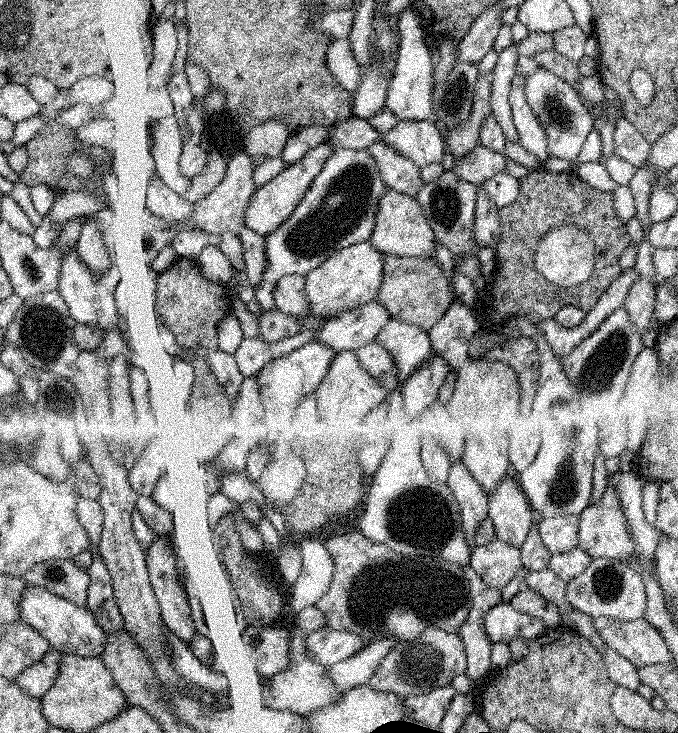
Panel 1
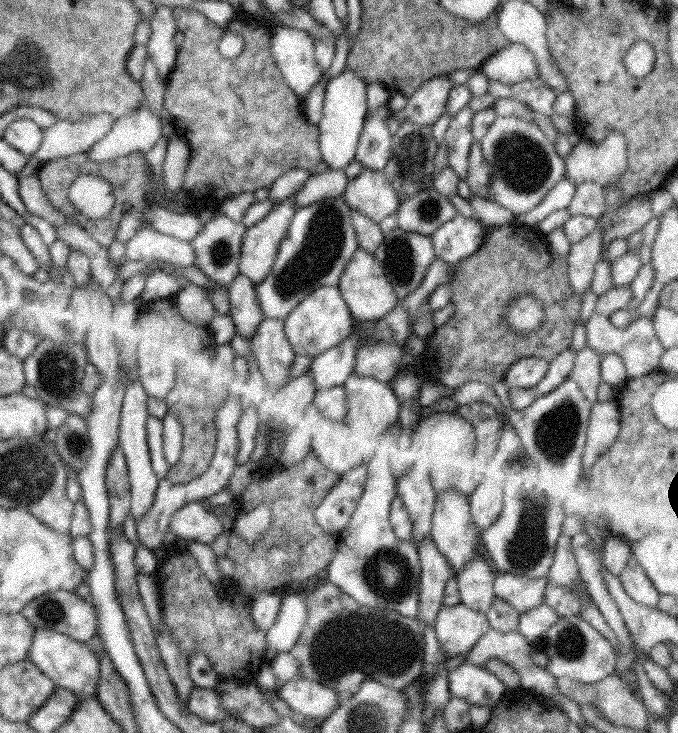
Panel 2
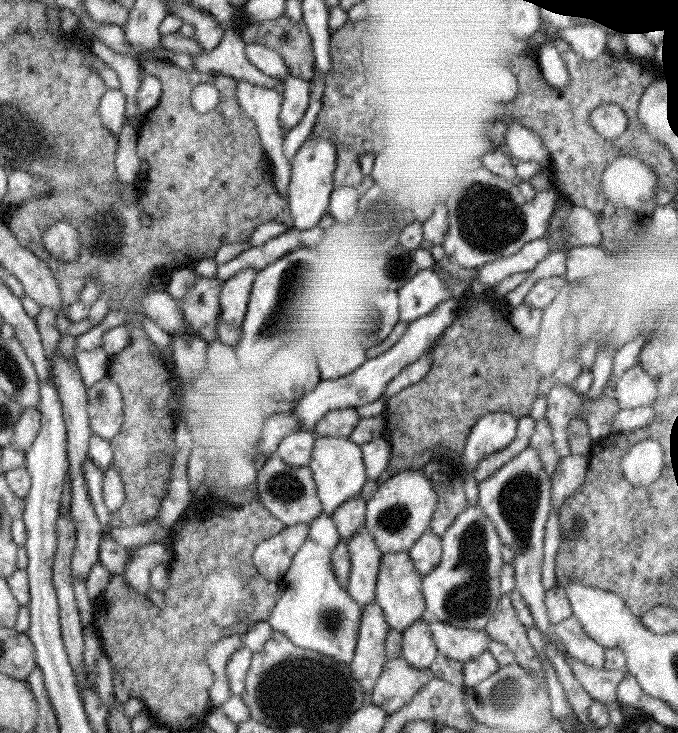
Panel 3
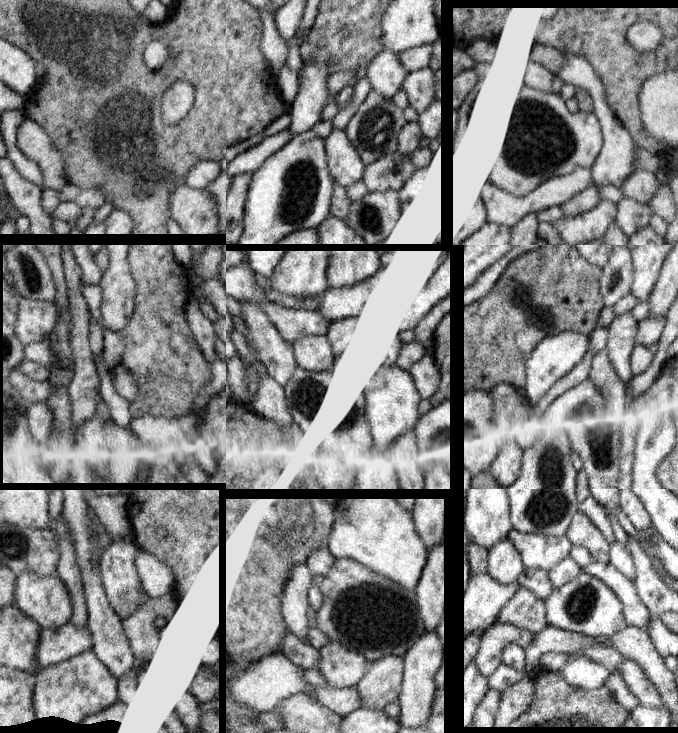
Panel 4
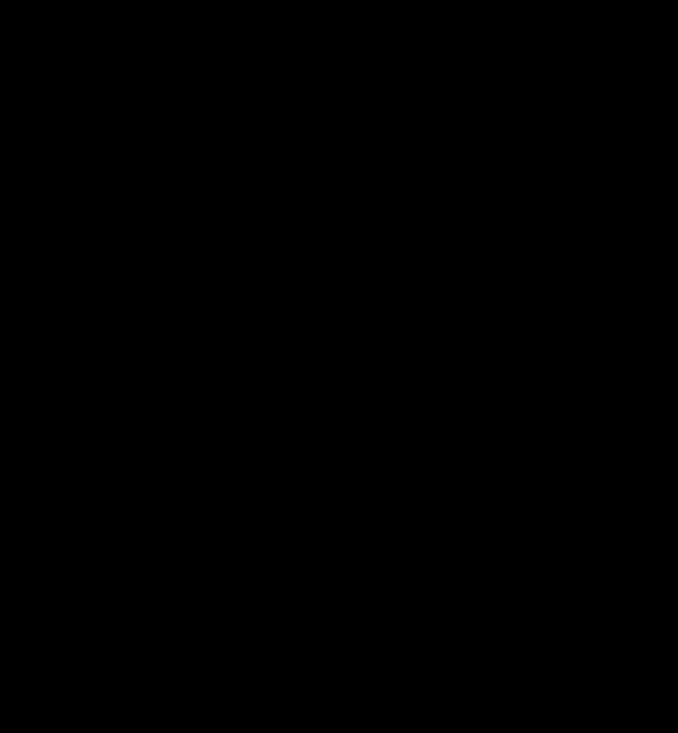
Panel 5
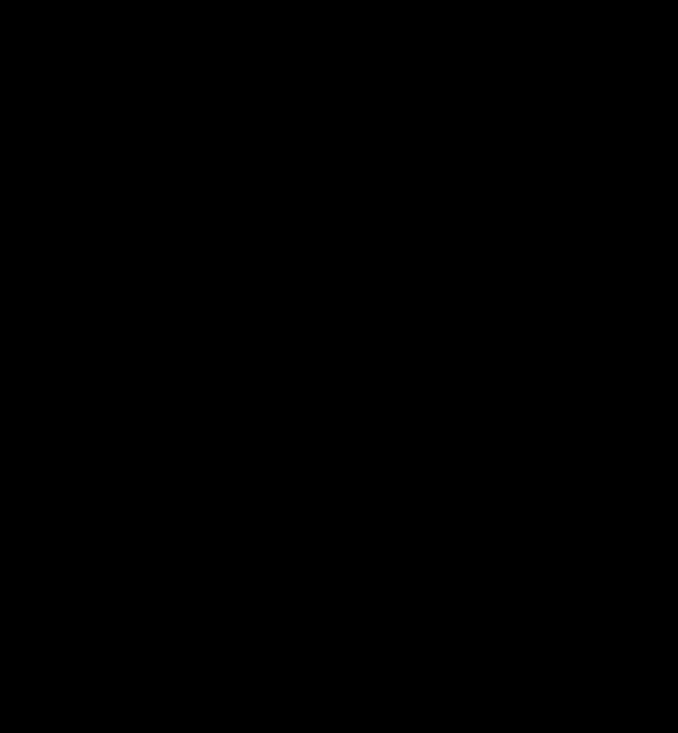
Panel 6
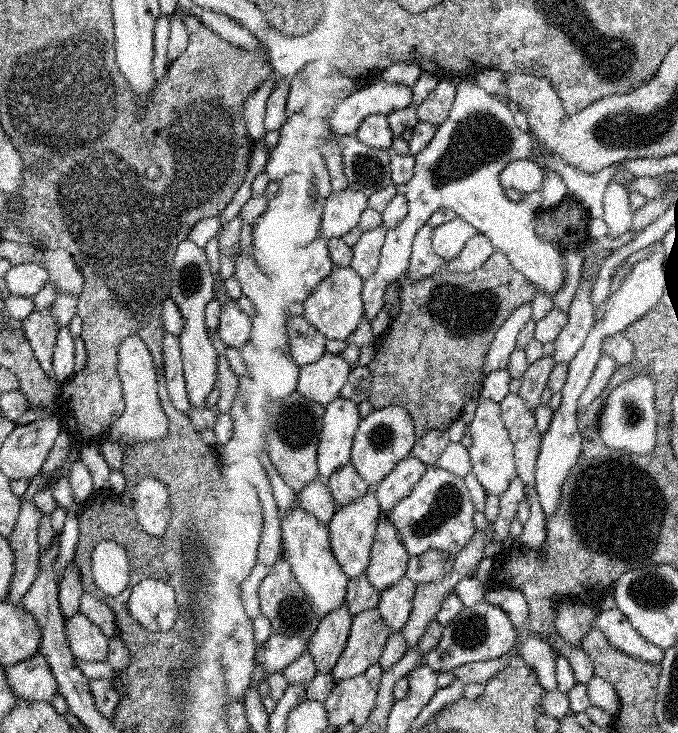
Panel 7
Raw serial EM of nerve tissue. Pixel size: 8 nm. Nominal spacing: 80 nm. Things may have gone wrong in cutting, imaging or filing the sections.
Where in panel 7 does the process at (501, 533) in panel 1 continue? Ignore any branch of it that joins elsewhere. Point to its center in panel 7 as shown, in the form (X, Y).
(395, 604)

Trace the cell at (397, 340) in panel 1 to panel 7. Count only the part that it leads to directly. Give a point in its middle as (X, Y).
(341, 420)

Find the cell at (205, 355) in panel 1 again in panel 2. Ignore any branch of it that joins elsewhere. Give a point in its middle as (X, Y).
(154, 531)

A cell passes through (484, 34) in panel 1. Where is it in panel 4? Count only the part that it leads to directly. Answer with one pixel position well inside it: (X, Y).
(386, 74)

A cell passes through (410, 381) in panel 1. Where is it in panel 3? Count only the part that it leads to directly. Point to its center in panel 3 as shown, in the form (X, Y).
(350, 518)

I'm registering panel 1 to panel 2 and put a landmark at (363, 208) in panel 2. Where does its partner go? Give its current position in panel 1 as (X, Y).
(404, 156)

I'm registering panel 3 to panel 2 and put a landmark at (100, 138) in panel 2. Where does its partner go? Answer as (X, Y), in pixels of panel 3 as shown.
(70, 188)

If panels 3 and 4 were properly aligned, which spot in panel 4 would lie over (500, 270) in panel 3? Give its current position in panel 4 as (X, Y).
(551, 195)

